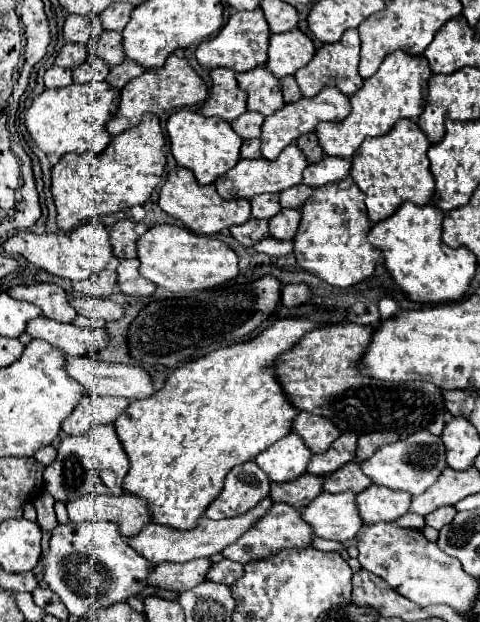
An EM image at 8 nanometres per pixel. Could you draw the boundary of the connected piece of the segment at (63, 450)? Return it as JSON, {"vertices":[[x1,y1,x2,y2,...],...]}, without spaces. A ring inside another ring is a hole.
{"vertices":[[99,424,85,434,65,436,57,448,57,458,53,464,45,468,45,490,61,502,69,502,73,498,97,492,97,494,121,494,123,478,129,470,129,460,125,450,121,450,121,442,113,430,113,424],[105,472,113,472,115,482,105,482]]}

